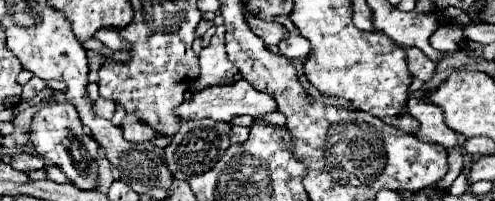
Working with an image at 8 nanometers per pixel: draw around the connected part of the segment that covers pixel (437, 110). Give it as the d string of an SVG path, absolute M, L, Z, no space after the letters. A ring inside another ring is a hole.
M410 98L408 100L408 114L420 122L416 138L436 142L436 144L444 146L446 150L452 150L456 146L456 132L446 126L444 112L440 106L418 100L418 98Z

